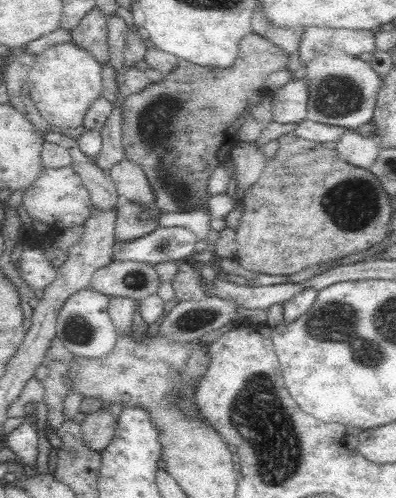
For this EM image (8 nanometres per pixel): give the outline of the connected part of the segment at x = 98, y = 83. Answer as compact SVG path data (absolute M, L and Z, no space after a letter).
M73 41L57 43L35 59L37 61L25 81L25 91L31 95L41 117L59 129L77 129L79 125L85 125L89 107L103 97L103 69L99 61Z

